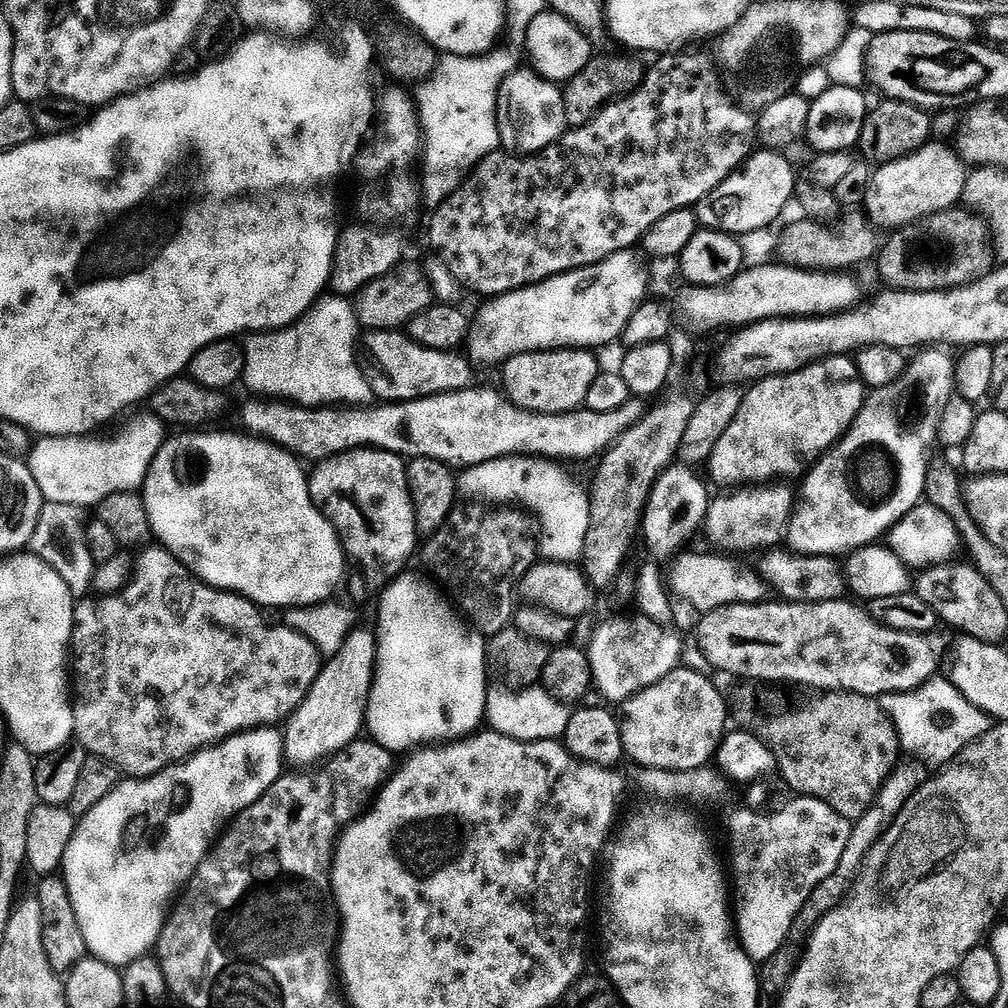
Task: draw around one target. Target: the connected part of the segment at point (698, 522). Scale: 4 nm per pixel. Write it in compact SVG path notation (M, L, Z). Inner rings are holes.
M672 462L661 472L652 488L642 517L642 529L644 528L644 540L657 561L668 562L681 555L687 549L684 547L687 546L688 539L705 527L710 503L709 485L706 480L704 485L703 478L696 472L699 471L687 463Z

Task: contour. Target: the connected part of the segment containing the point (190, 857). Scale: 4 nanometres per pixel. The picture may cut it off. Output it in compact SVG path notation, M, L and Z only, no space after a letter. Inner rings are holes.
M275 727L255 728L251 732L241 732L238 736L229 737L219 746L205 748L191 757L183 766L173 767L168 771L168 780L164 780L164 788L156 788L164 797L164 804L156 804L156 808L148 808L143 812L144 824L136 824L132 832L136 832L136 848L144 854L132 856L132 868L124 872L124 876L108 876L101 884L100 880L69 880L66 889L70 897L70 905L76 913L81 932L85 936L85 946L95 959L108 963L110 967L123 970L136 960L143 960L148 952L157 947L164 925L168 923L170 909L174 901L192 883L197 870L208 859L218 837L243 812L253 808L269 790L285 775L284 737ZM164 832L172 832L172 846L162 854L160 838Z

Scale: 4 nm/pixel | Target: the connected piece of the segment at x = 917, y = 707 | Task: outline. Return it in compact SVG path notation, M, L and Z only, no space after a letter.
M933 678L921 688L913 692L898 693L883 697L882 703L888 716L892 719L892 725L896 727L896 733L900 735L900 747L909 757L919 758L929 765L947 765L955 761L961 755L964 748L975 743L981 736L985 735L986 716L973 706L948 678Z

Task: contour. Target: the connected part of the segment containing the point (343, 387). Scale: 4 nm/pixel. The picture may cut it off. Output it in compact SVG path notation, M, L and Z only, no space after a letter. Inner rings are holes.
M328 296L328 303L322 303L321 299L317 300L315 305L320 307L320 312L316 312L316 316L312 316L312 320L300 320L299 328L296 332L288 332L288 336L280 336L280 340L260 340L260 344L252 344L252 356L244 356L244 379L243 383L248 384L248 388L252 392L257 392L256 396L260 398L271 398L273 401L283 401L291 405L300 405L302 408L321 409L329 406L368 406L374 400L374 384L371 379L364 377L364 372L360 369L360 356L356 353L356 347L360 344L360 335L362 329L360 320L356 316L356 310L351 299Z

